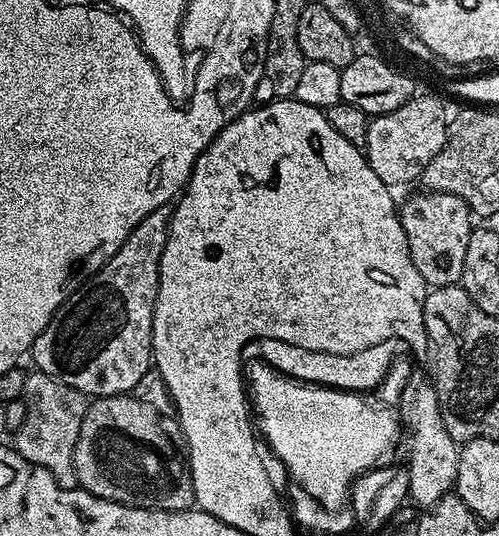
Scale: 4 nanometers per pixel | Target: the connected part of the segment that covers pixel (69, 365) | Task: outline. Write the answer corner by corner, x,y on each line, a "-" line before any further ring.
165,205
158,206
153,212
146,214
146,216
131,229
131,235
124,240
119,251
117,251
92,278
88,278
79,289
74,290
73,293
63,301
59,311
51,315
51,323
39,333
37,340
30,348
30,357
35,357
35,364
33,364
35,370
45,372
49,376
53,376
57,380
69,384
69,388
77,388
82,394
88,396
109,398
113,394
127,394
128,392
134,391
137,380
141,380
141,376
145,376
145,372
152,369
153,366
153,355
151,352
153,312
155,311
155,301
157,300
157,292
159,291
159,265
161,264
161,256
165,252
167,233
171,227
171,212
172,207

